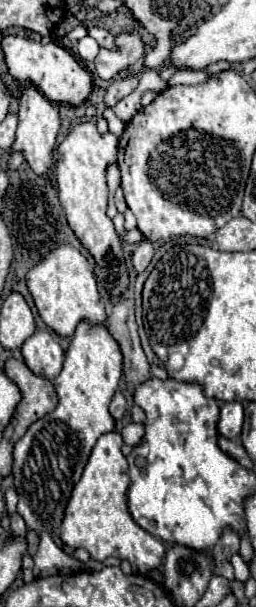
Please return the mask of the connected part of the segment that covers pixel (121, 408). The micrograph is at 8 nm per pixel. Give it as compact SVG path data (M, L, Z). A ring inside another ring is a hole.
M118 390L110 402L110 414L114 416L114 420L122 420L128 412L128 402L124 398L124 394Z

